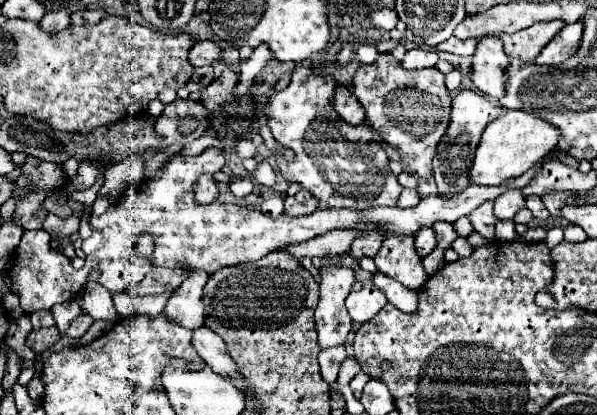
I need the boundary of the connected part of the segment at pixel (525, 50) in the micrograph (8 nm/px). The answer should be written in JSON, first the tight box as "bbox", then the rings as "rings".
{"bbox":[500,20,564,62],"rings":[[[564,20],[552,22],[536,22],[530,28],[524,28],[516,34],[500,34],[504,42],[504,50],[512,58],[522,58],[524,62],[534,62],[540,50],[564,28]]]}

